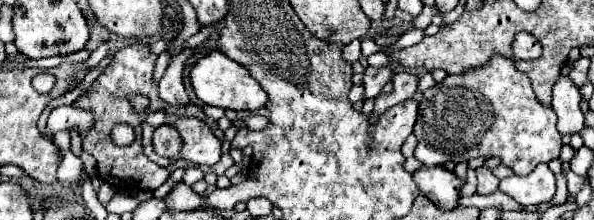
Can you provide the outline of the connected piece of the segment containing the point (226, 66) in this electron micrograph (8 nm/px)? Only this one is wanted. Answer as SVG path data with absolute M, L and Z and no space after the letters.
M210 52L208 56L204 56L190 72L190 82L192 88L198 96L198 100L202 100L208 106L218 106L224 110L258 110L264 108L264 104L268 102L268 94L262 90L262 86L258 86L258 82L250 76L248 68L230 60L226 54L222 52Z

